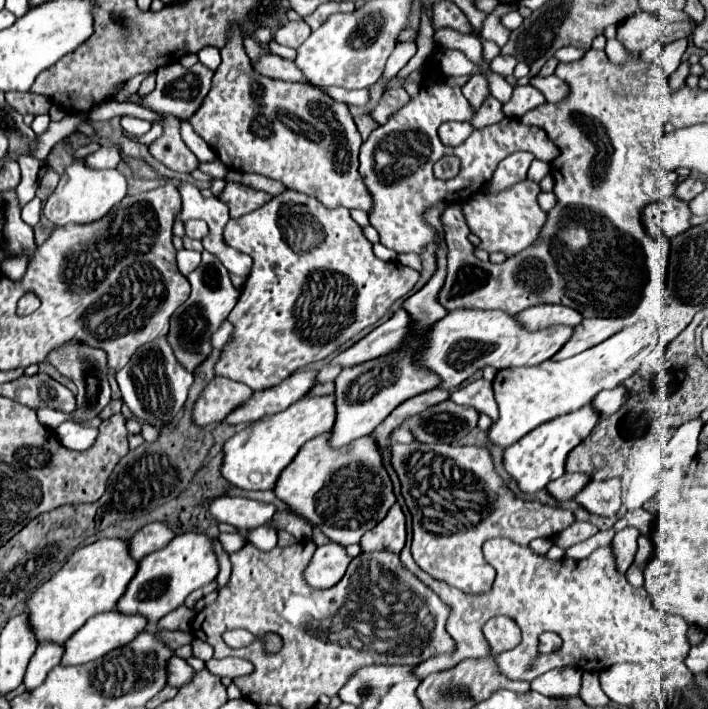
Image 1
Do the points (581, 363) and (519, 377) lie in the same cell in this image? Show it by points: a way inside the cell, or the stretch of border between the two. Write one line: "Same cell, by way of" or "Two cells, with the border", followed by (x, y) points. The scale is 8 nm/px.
Same cell, by way of (536, 385), (518, 379)

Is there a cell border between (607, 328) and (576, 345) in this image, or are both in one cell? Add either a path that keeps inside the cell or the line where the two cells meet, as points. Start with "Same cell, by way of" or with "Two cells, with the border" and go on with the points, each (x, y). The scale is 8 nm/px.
Same cell, by way of (577, 345)

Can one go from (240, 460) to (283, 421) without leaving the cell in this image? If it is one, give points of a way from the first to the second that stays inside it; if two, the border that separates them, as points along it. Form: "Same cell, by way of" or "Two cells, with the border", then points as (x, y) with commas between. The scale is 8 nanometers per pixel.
Same cell, by way of (241, 460)

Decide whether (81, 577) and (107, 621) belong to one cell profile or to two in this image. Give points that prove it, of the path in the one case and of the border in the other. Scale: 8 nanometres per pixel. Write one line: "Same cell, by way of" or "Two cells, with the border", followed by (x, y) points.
Two cells, with the border (65, 645), (92, 616), (116, 609)

